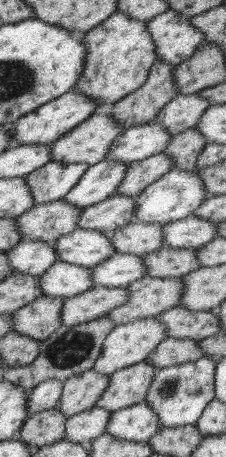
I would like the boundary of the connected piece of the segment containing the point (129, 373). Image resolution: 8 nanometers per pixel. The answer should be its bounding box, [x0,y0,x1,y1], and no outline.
[95,361,159,412]

